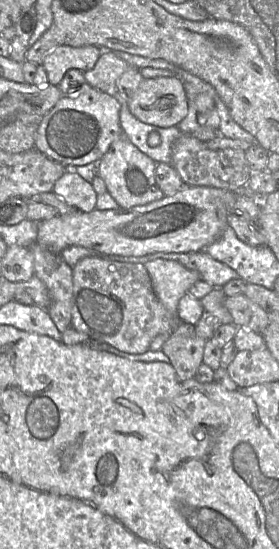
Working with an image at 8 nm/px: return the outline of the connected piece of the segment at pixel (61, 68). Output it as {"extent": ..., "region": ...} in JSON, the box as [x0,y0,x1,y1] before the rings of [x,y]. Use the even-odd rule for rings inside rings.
{"extent":[43,45,102,86],"region":[[[60,45],[54,48],[43,60],[48,84],[58,86],[65,73],[70,69],[82,72],[91,70],[102,53],[97,46],[71,47]]]}

